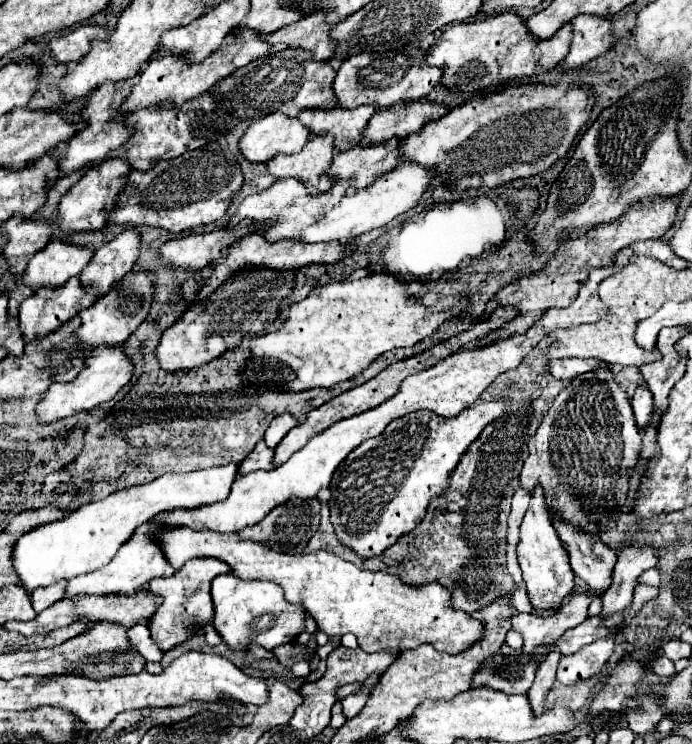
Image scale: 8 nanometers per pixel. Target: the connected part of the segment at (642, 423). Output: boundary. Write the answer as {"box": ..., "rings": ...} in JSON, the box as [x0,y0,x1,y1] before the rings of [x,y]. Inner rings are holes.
{"box":[632,387,652,431],"rings":[[[638,387],[638,391],[634,393],[634,399],[632,399],[632,409],[634,409],[634,419],[636,419],[636,425],[640,431],[644,431],[644,427],[648,427],[648,421],[652,417],[652,393],[644,387]]]}

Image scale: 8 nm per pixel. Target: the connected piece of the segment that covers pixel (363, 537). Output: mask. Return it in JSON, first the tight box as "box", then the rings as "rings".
{"box":[328,401,506,559],"rings":[[[480,401],[466,407],[456,417],[448,419],[440,419],[430,411],[414,411],[392,421],[382,435],[368,439],[360,447],[356,447],[338,465],[330,483],[332,495],[328,505],[338,541],[350,551],[354,551],[358,557],[370,559],[380,555],[384,549],[392,547],[402,535],[410,533],[424,519],[430,499],[444,493],[444,489],[448,487],[448,477],[454,471],[456,463],[460,461],[460,455],[464,455],[468,445],[476,439],[476,435],[480,435],[482,427],[502,417],[504,411],[506,411],[506,401],[490,401],[490,403]]]}

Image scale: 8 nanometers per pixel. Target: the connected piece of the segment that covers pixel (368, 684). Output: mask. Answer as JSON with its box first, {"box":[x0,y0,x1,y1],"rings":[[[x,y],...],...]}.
{"box":[340,673,380,719],"rings":[[[374,673],[372,677],[368,677],[368,679],[362,683],[362,689],[358,689],[356,693],[352,693],[352,695],[348,695],[346,699],[340,701],[346,719],[352,719],[352,717],[354,717],[354,715],[364,707],[366,699],[368,699],[368,695],[370,695],[370,689],[378,683],[378,679],[380,679],[380,675]]]}

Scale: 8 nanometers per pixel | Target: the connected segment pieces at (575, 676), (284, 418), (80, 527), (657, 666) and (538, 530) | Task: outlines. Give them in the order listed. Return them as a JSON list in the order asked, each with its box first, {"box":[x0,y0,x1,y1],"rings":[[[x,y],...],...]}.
[{"box":[556,635,616,685],"rings":[[[610,635],[606,639],[600,639],[596,643],[582,647],[574,655],[562,657],[556,679],[562,685],[572,685],[572,683],[600,675],[602,667],[606,665],[606,661],[614,651],[614,641],[616,641],[616,635]]]},{"box":[264,413,298,449],"rings":[[[280,413],[280,417],[276,417],[276,419],[270,423],[268,431],[266,431],[266,437],[264,437],[266,445],[268,445],[270,449],[274,449],[274,447],[282,441],[282,437],[284,437],[292,427],[296,427],[296,425],[298,425],[298,419],[294,419],[292,413]]]},{"box":[14,463,238,593],"rings":[[[238,463],[180,475],[166,473],[148,485],[116,491],[106,499],[82,505],[62,521],[48,523],[36,531],[30,531],[28,535],[22,535],[14,547],[14,569],[20,577],[20,585],[32,593],[36,587],[46,587],[60,579],[72,579],[108,565],[118,549],[132,537],[134,529],[150,521],[154,515],[162,511],[194,509],[224,501],[232,481],[236,479],[236,473]]]},{"box":[652,657,674,677],"rings":[[[658,657],[658,659],[654,661],[652,671],[654,671],[656,675],[660,675],[660,677],[668,677],[668,675],[674,673],[674,663],[672,663],[668,657]]]},{"box":[518,491,576,611],"rings":[[[536,491],[532,495],[530,507],[524,515],[524,521],[520,525],[520,543],[518,543],[518,563],[522,567],[522,575],[528,587],[528,597],[530,603],[536,611],[548,611],[548,609],[558,609],[562,599],[576,587],[574,583],[574,573],[568,563],[568,553],[564,551],[560,537],[556,529],[552,527],[550,513],[544,503],[542,491]]]}]

